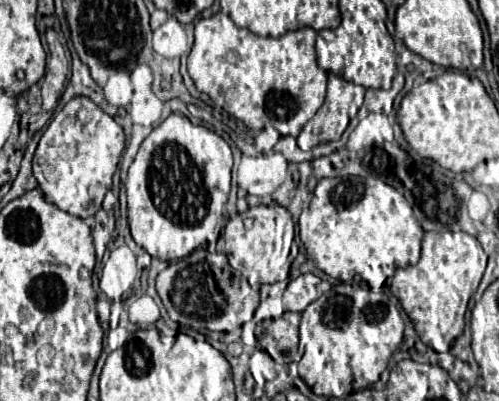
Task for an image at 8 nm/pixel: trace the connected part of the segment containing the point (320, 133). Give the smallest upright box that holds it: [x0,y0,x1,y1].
[297,75,365,151]

